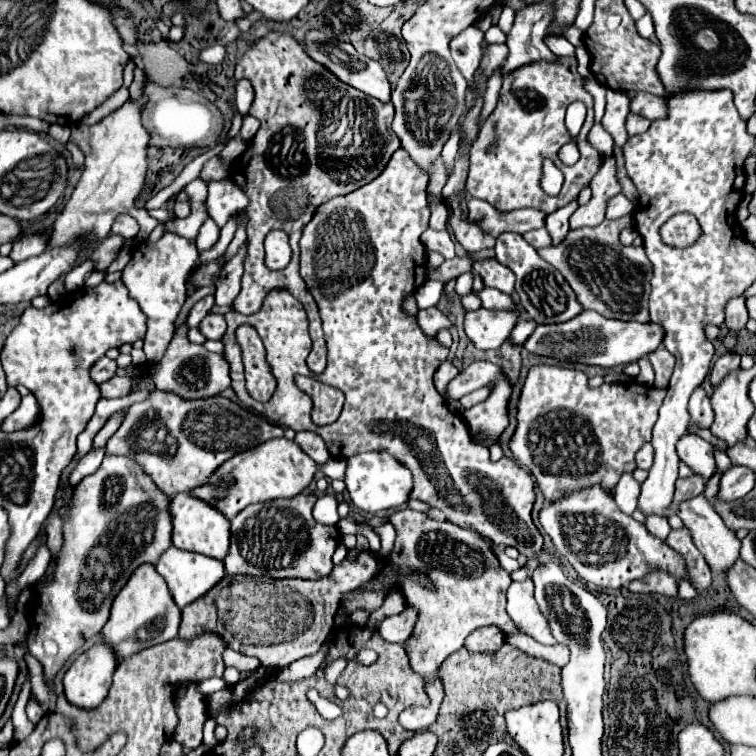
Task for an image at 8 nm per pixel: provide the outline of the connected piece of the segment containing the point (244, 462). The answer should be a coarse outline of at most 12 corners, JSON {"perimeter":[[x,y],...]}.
{"perimeter":[[274,438],[224,462],[190,494],[228,518],[254,502],[292,498],[322,470],[294,440]]}

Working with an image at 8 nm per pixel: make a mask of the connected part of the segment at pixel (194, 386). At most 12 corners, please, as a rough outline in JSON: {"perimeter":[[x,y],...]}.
{"perimeter":[[186,324],[150,368],[182,400],[230,388],[224,356],[188,342]]}

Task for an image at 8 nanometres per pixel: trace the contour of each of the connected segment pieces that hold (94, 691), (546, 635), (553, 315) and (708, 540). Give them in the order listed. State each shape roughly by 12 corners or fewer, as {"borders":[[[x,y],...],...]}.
{"borders":[[[100,642],[82,652],[64,676],[70,704],[104,702],[118,666]],[[532,580],[512,582],[508,614],[540,644],[556,644]],[[516,232],[498,236],[498,262],[516,274],[538,324],[582,312],[564,276]],[[702,494],[676,514],[712,572],[740,556],[740,540]]]}

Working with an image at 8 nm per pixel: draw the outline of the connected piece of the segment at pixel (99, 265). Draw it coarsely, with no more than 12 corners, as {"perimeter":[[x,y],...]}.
{"perimeter":[[108,234],[96,240],[90,258],[104,270],[116,258],[124,238]]}

